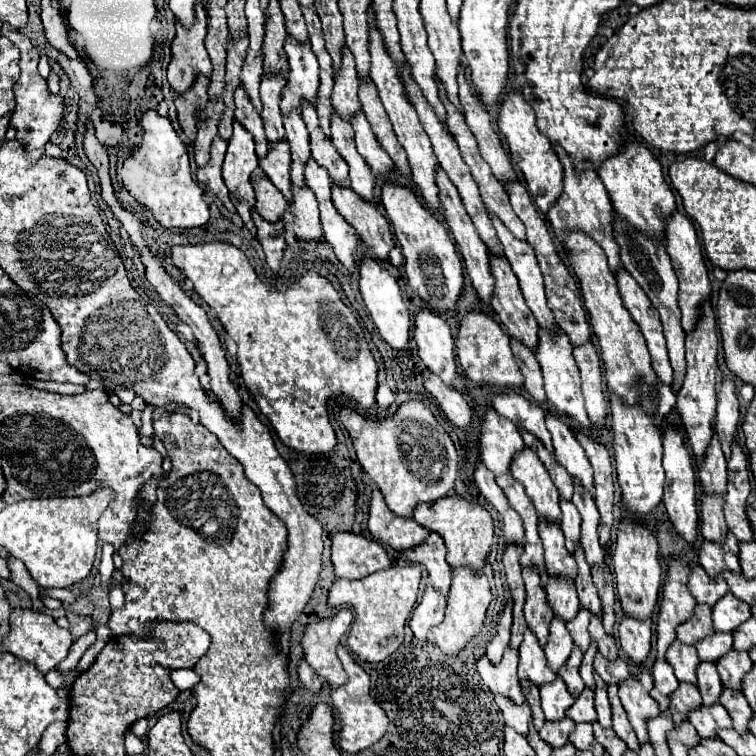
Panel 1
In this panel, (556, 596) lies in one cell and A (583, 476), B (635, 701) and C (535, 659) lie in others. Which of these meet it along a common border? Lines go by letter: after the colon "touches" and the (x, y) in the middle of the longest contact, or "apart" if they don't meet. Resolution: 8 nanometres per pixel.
A: apart
B: apart
C: apart

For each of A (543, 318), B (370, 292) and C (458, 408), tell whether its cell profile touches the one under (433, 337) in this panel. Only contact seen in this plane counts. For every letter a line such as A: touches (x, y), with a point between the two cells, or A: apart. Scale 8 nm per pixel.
A: apart
B: touches (410, 333)
C: touches (440, 379)

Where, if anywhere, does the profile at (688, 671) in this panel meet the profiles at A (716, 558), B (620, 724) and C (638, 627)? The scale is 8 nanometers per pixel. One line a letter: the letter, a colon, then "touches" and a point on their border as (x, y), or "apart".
A: apart
B: apart
C: apart

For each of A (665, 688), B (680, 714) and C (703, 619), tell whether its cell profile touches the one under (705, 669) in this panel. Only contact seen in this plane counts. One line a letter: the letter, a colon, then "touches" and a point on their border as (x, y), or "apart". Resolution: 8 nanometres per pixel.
A: apart
B: touches (700, 695)
C: apart

